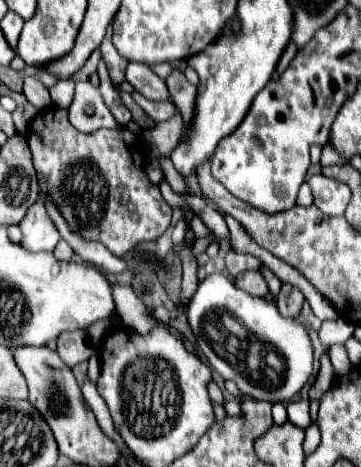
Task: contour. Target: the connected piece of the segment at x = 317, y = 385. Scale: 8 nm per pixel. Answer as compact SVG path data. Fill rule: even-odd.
M323 353L321 355L321 367L319 367L319 373L315 377L315 383L311 385L309 389L309 397L311 399L321 399L321 395L331 387L331 381L333 381L335 373L333 373L333 365L329 361L329 355Z

